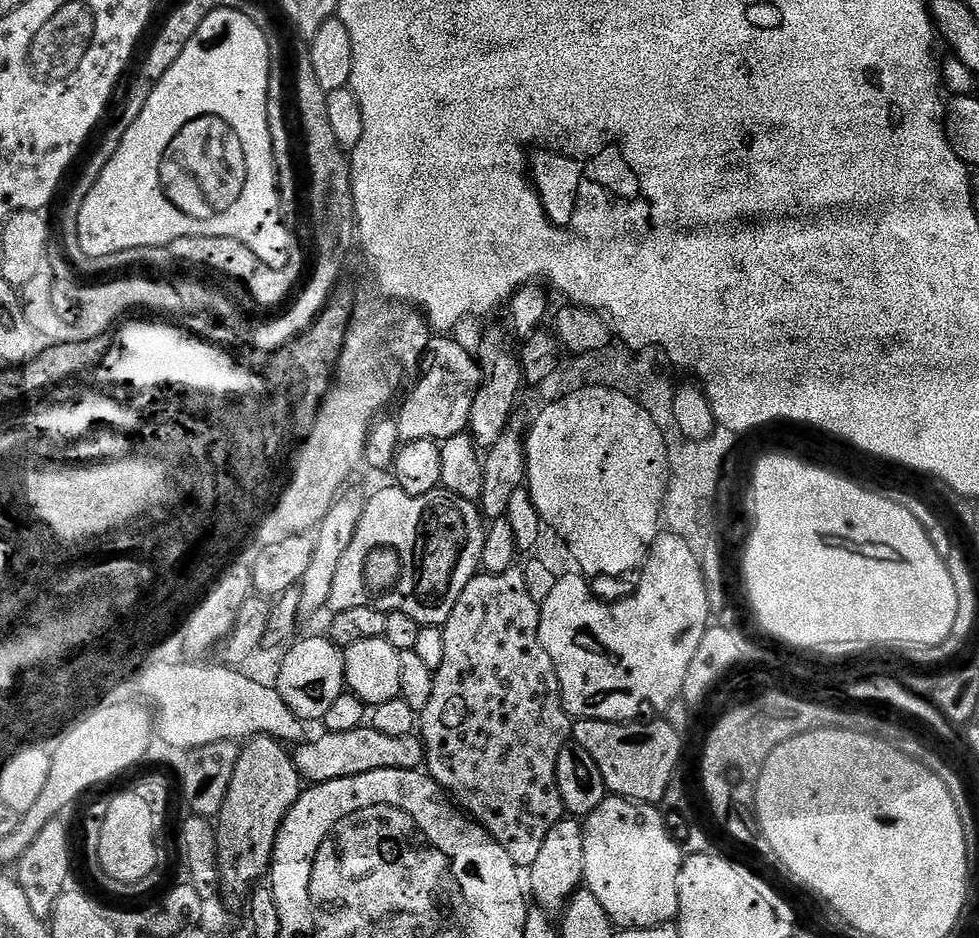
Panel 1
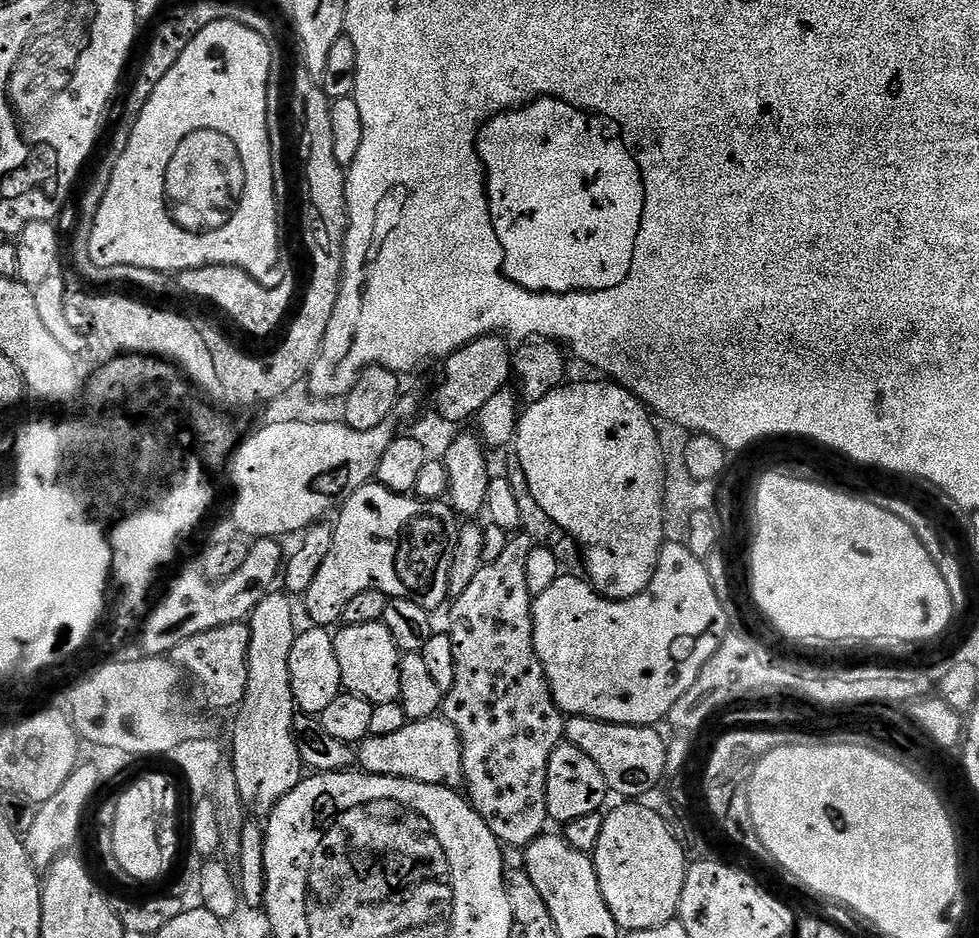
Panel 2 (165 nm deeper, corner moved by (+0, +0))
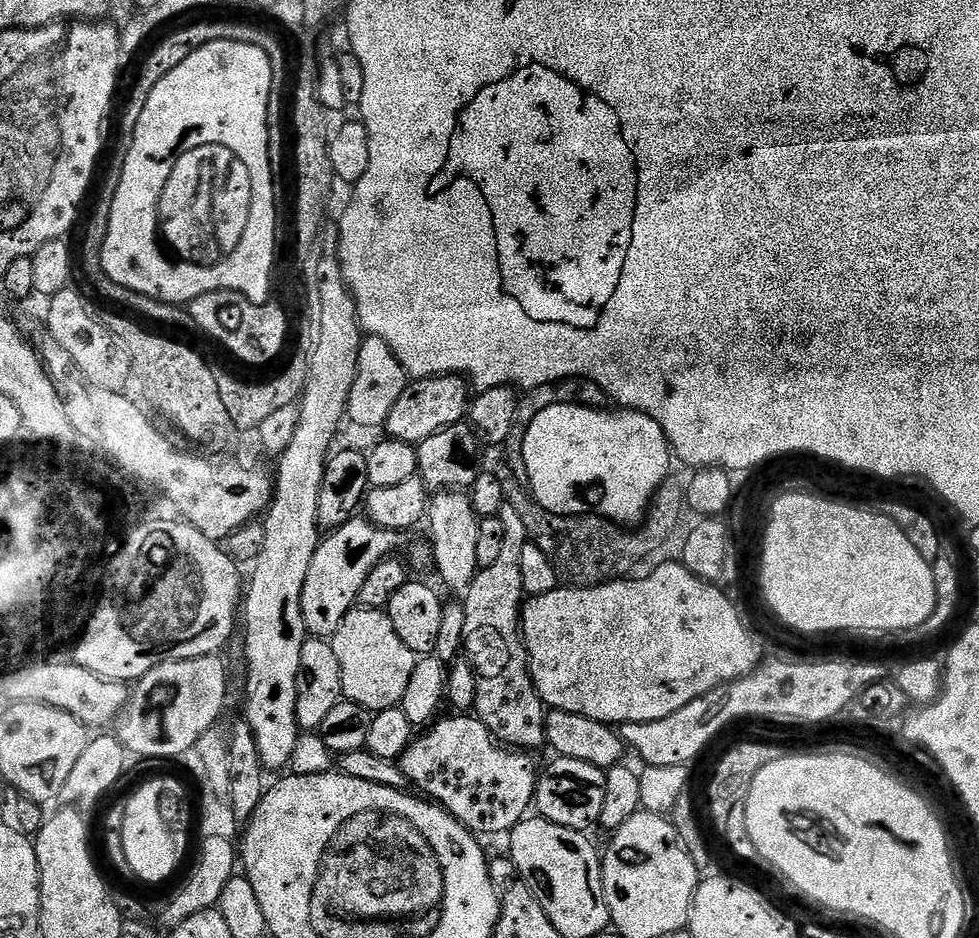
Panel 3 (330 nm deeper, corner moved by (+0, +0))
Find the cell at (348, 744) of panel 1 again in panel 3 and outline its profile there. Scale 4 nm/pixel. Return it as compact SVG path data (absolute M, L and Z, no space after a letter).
M452 714L449 720L437 719L427 730L415 737L400 757L398 765L407 783L419 790L429 801L445 808L463 828L477 837L496 836L499 832L511 833L512 829L529 815L536 798L538 767L529 753L511 746L502 746L496 737L486 730L481 720L472 714Z

